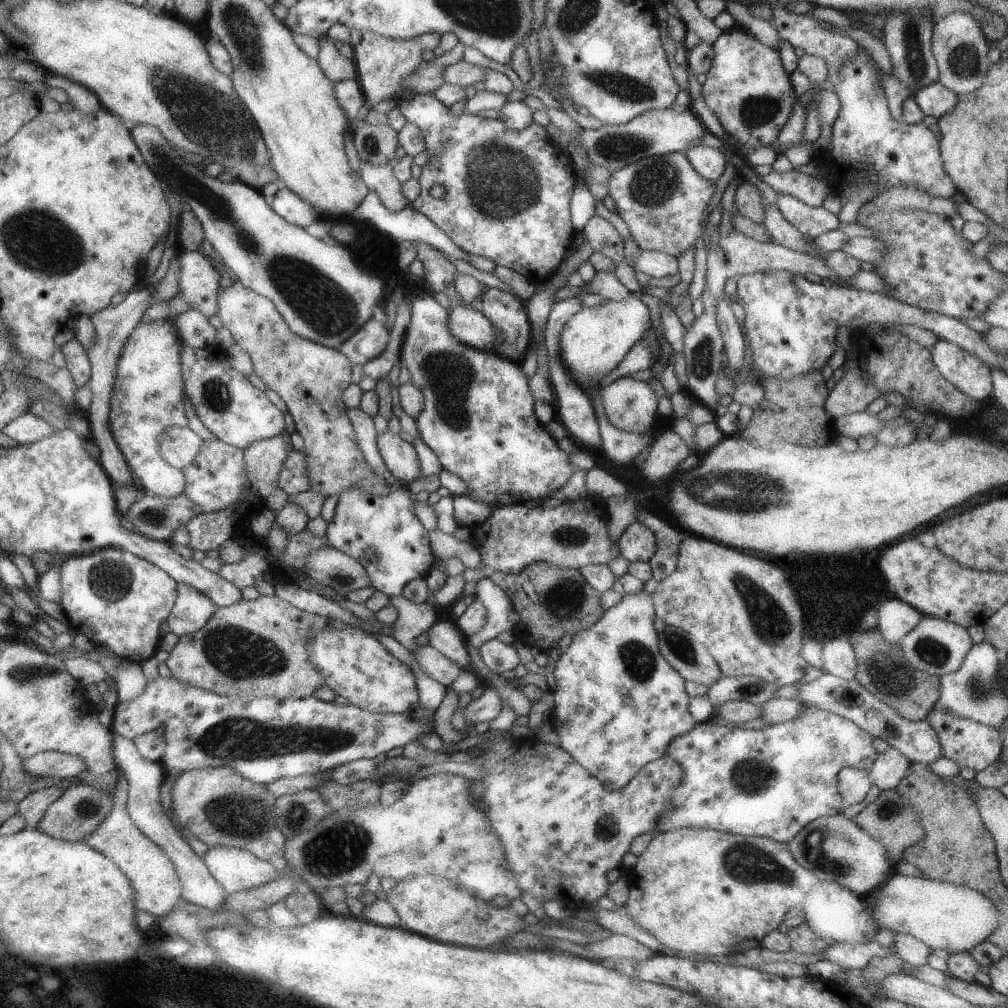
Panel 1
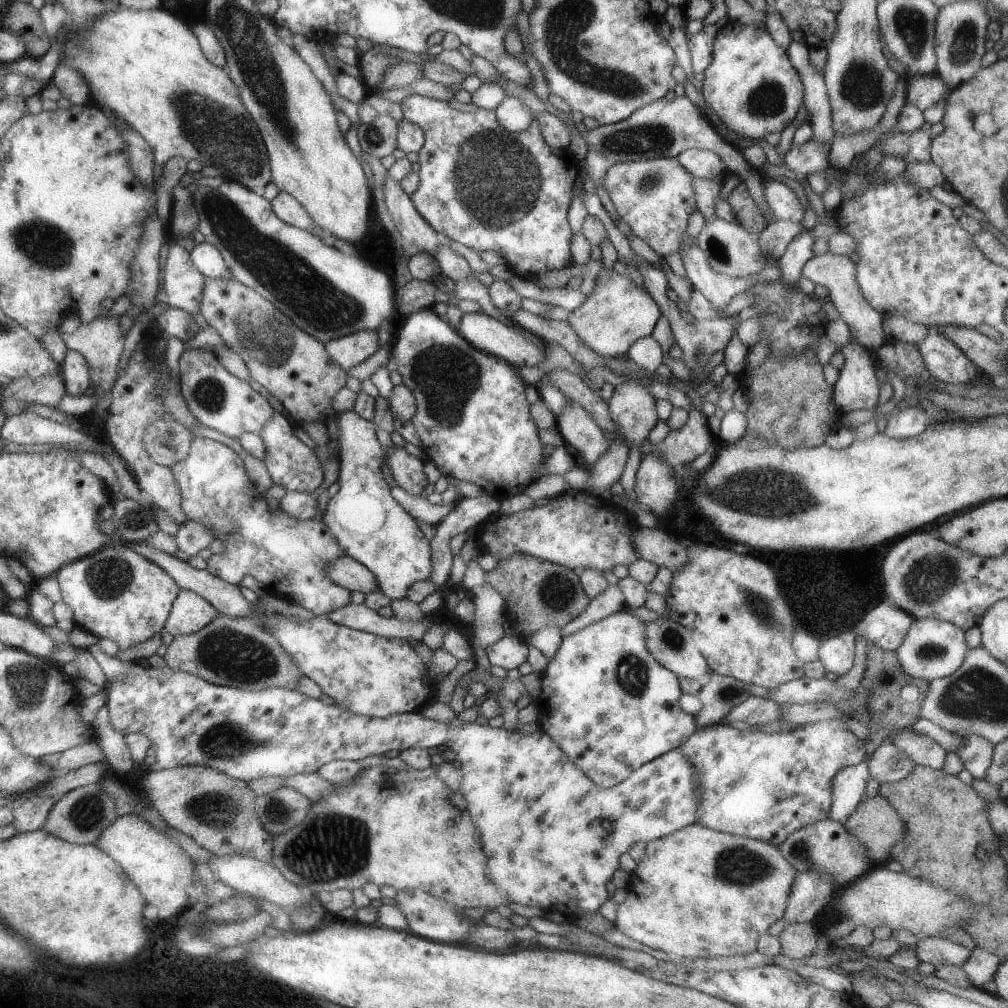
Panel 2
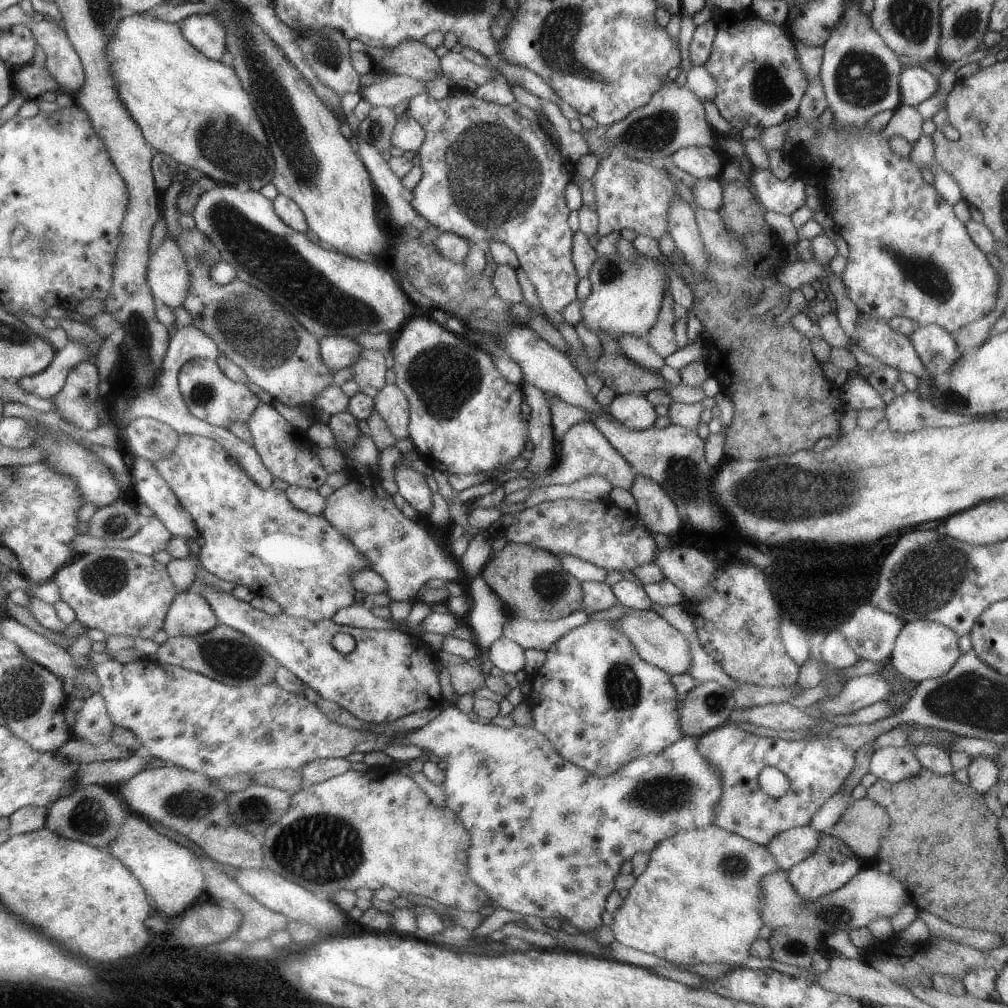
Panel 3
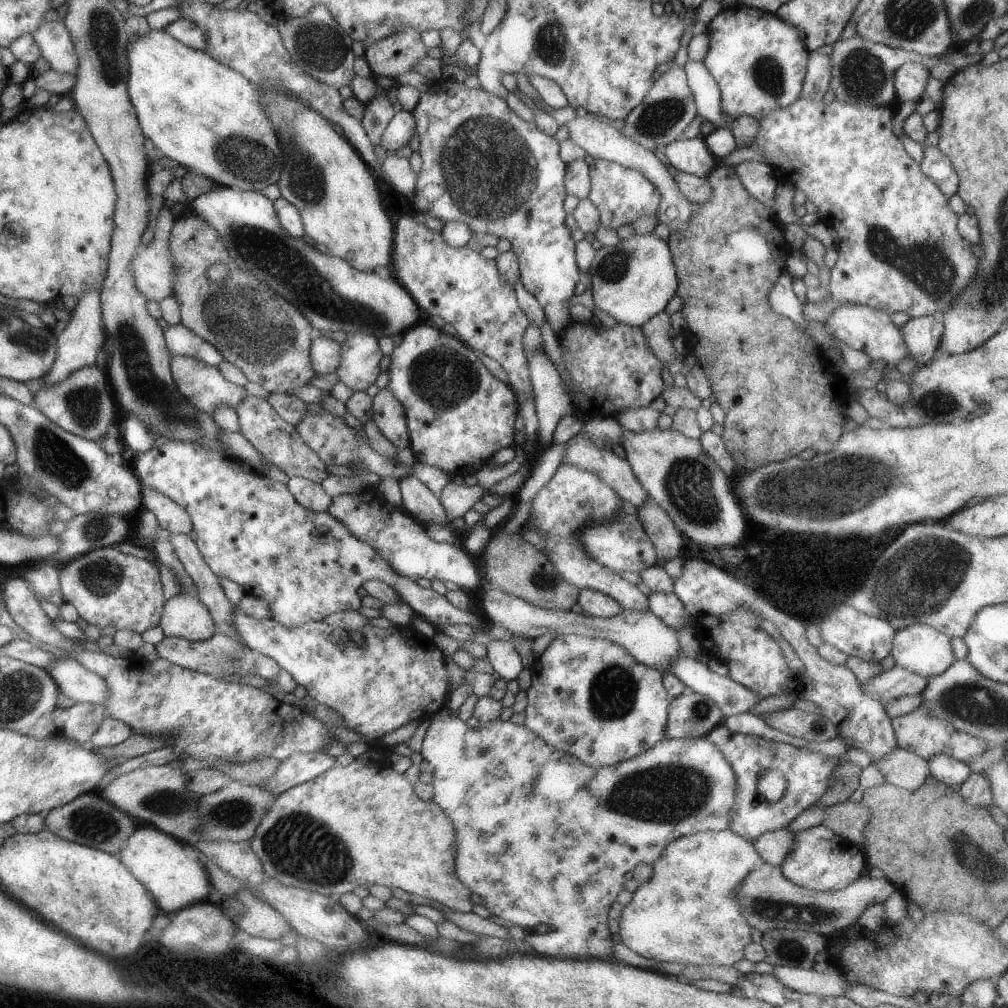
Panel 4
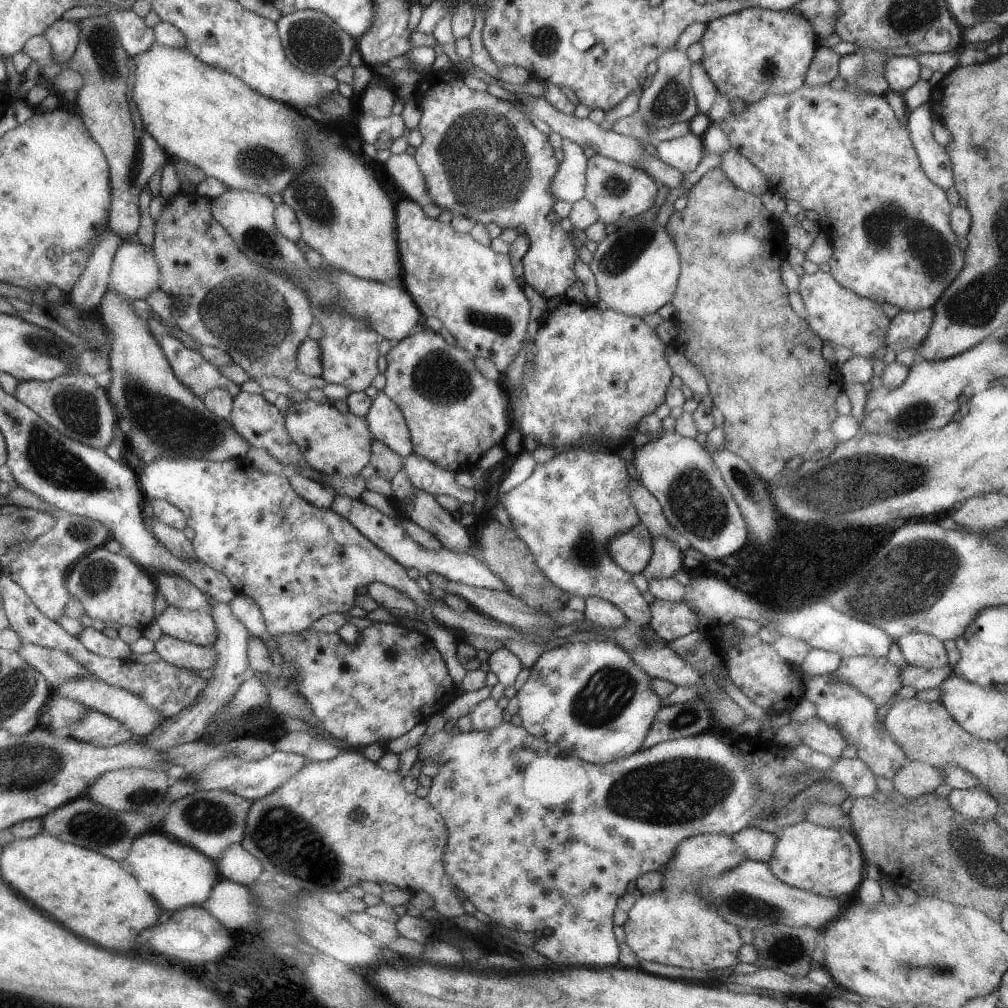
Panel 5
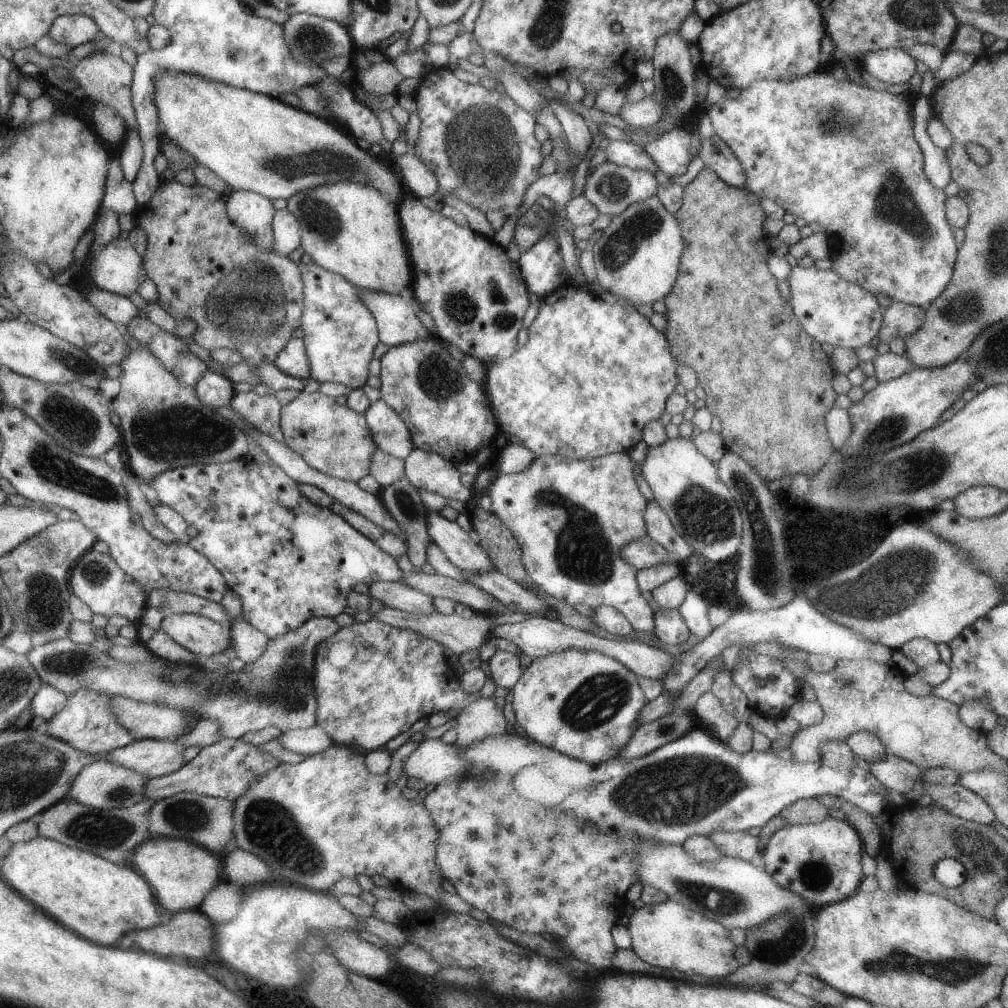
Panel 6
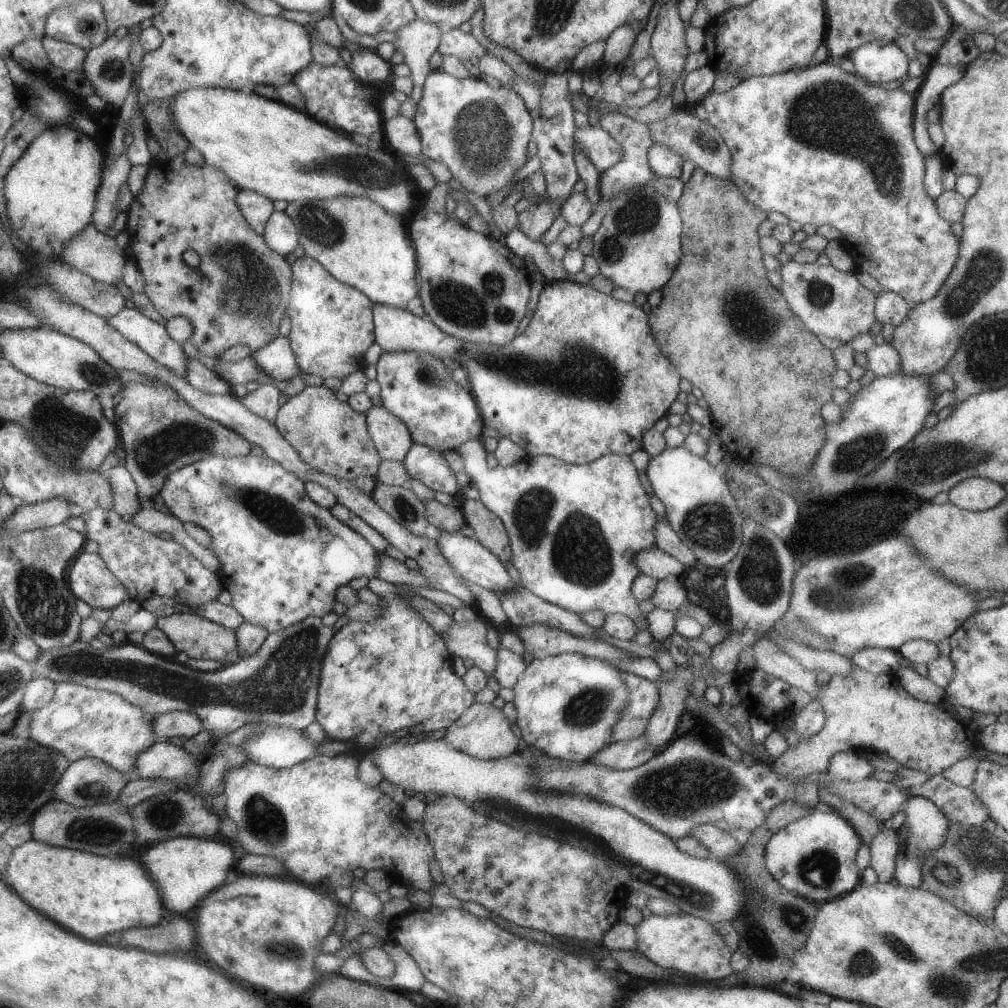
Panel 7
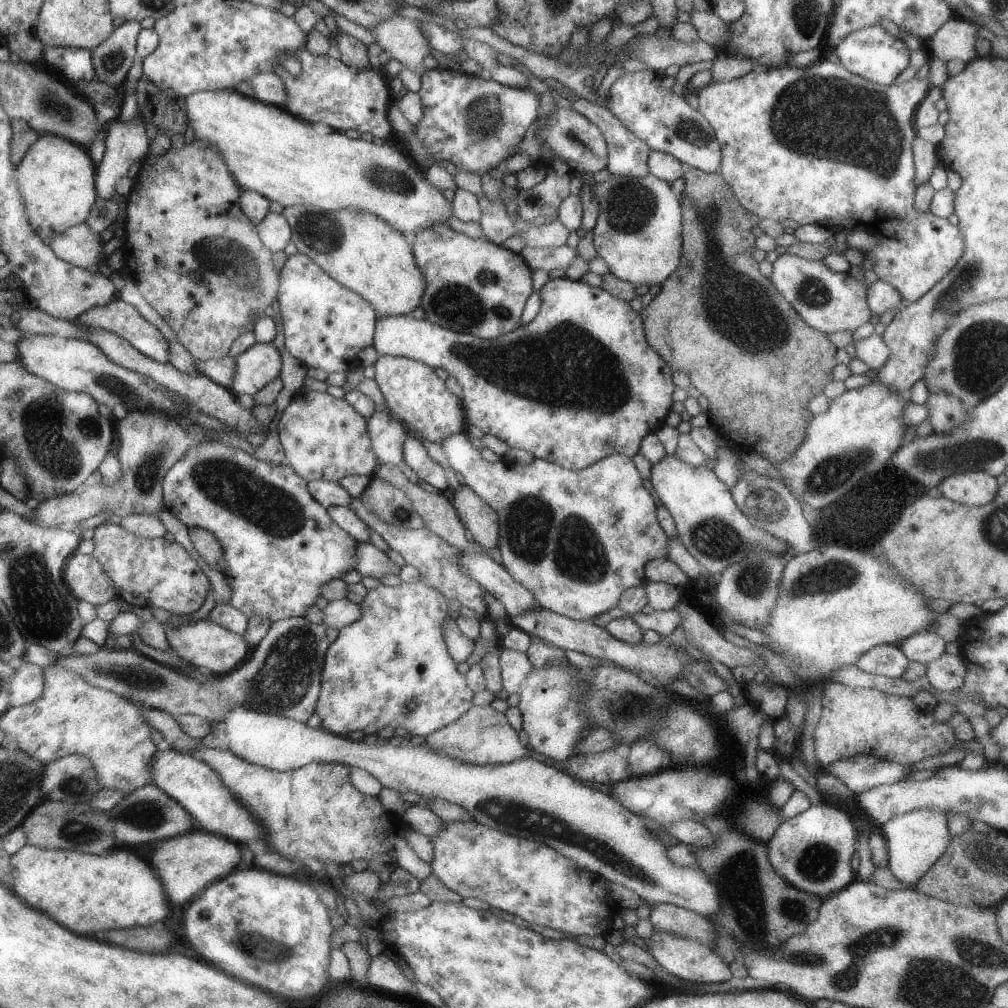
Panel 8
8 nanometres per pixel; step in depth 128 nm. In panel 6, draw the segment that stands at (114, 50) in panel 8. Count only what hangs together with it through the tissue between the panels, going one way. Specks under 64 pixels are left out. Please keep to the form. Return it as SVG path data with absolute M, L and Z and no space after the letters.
M108 51L93 52L84 59L76 60L72 74L74 74L74 80L80 84L90 100L114 108L122 116L122 120L126 122L127 126L132 126L134 130L138 130L138 122L136 122L131 100L133 67L128 62L124 62L120 56L115 56Z

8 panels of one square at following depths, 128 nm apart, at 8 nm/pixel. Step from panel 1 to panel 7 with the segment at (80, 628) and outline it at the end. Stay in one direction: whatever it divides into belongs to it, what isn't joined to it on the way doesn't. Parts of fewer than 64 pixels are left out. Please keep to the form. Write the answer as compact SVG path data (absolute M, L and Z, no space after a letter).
M81 551L70 564L67 581L74 597L92 609L113 610L130 599L124 584L120 584L98 554Z

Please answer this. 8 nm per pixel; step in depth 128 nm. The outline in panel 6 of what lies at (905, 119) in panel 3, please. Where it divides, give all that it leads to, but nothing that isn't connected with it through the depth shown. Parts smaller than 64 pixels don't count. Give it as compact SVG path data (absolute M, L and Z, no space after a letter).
M921 95L912 106L914 137L923 153L926 178L934 187L943 190L952 181L951 168L946 151L938 148L927 134L928 120L933 117L930 97Z

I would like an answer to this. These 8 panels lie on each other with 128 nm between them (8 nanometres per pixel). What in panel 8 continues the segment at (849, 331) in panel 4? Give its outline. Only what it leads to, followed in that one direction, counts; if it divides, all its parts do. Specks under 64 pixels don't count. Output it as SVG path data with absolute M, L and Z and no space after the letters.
M784 252L773 263L771 281L794 311L815 330L826 335L851 330L854 333L872 314L867 302L866 286L857 282L850 273L833 272L822 260L806 260Z

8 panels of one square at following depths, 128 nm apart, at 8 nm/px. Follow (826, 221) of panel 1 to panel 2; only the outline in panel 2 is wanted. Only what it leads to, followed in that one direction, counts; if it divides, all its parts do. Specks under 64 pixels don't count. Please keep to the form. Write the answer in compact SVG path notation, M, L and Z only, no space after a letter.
M764 177L764 198L767 206L781 220L803 223L804 206L792 188L780 182Z

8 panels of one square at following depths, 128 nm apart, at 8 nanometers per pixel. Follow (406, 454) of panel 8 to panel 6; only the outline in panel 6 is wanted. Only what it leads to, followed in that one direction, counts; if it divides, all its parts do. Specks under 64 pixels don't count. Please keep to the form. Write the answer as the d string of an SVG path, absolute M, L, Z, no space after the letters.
M415 449L404 462L405 477L416 489L428 490L463 503L477 496L473 488L462 484L456 465L438 454Z

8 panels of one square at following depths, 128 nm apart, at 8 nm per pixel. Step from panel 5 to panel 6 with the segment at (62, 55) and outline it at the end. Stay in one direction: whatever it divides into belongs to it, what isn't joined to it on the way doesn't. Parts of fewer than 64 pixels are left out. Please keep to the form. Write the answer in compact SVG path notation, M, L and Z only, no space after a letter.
M84 14L56 18L50 28L49 36L52 40L56 40L57 44L64 44L72 49L105 37L98 24Z

